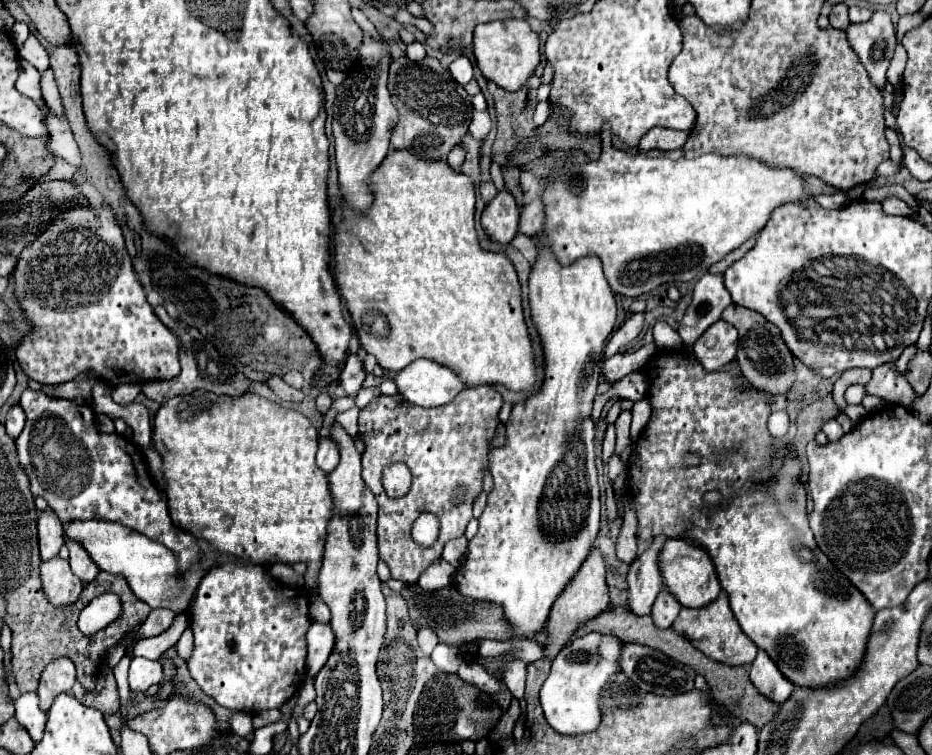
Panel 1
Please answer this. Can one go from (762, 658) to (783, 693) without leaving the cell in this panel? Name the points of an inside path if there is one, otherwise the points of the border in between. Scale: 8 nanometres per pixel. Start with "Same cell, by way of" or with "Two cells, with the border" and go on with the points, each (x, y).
Same cell, by way of (771, 674)

